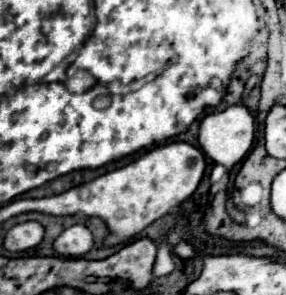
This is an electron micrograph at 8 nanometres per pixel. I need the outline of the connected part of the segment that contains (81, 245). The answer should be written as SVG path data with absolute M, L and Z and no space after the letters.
M84 226L82 228L68 228L56 238L54 250L66 258L80 258L92 248L90 236L92 234L88 234L88 228L84 228Z

